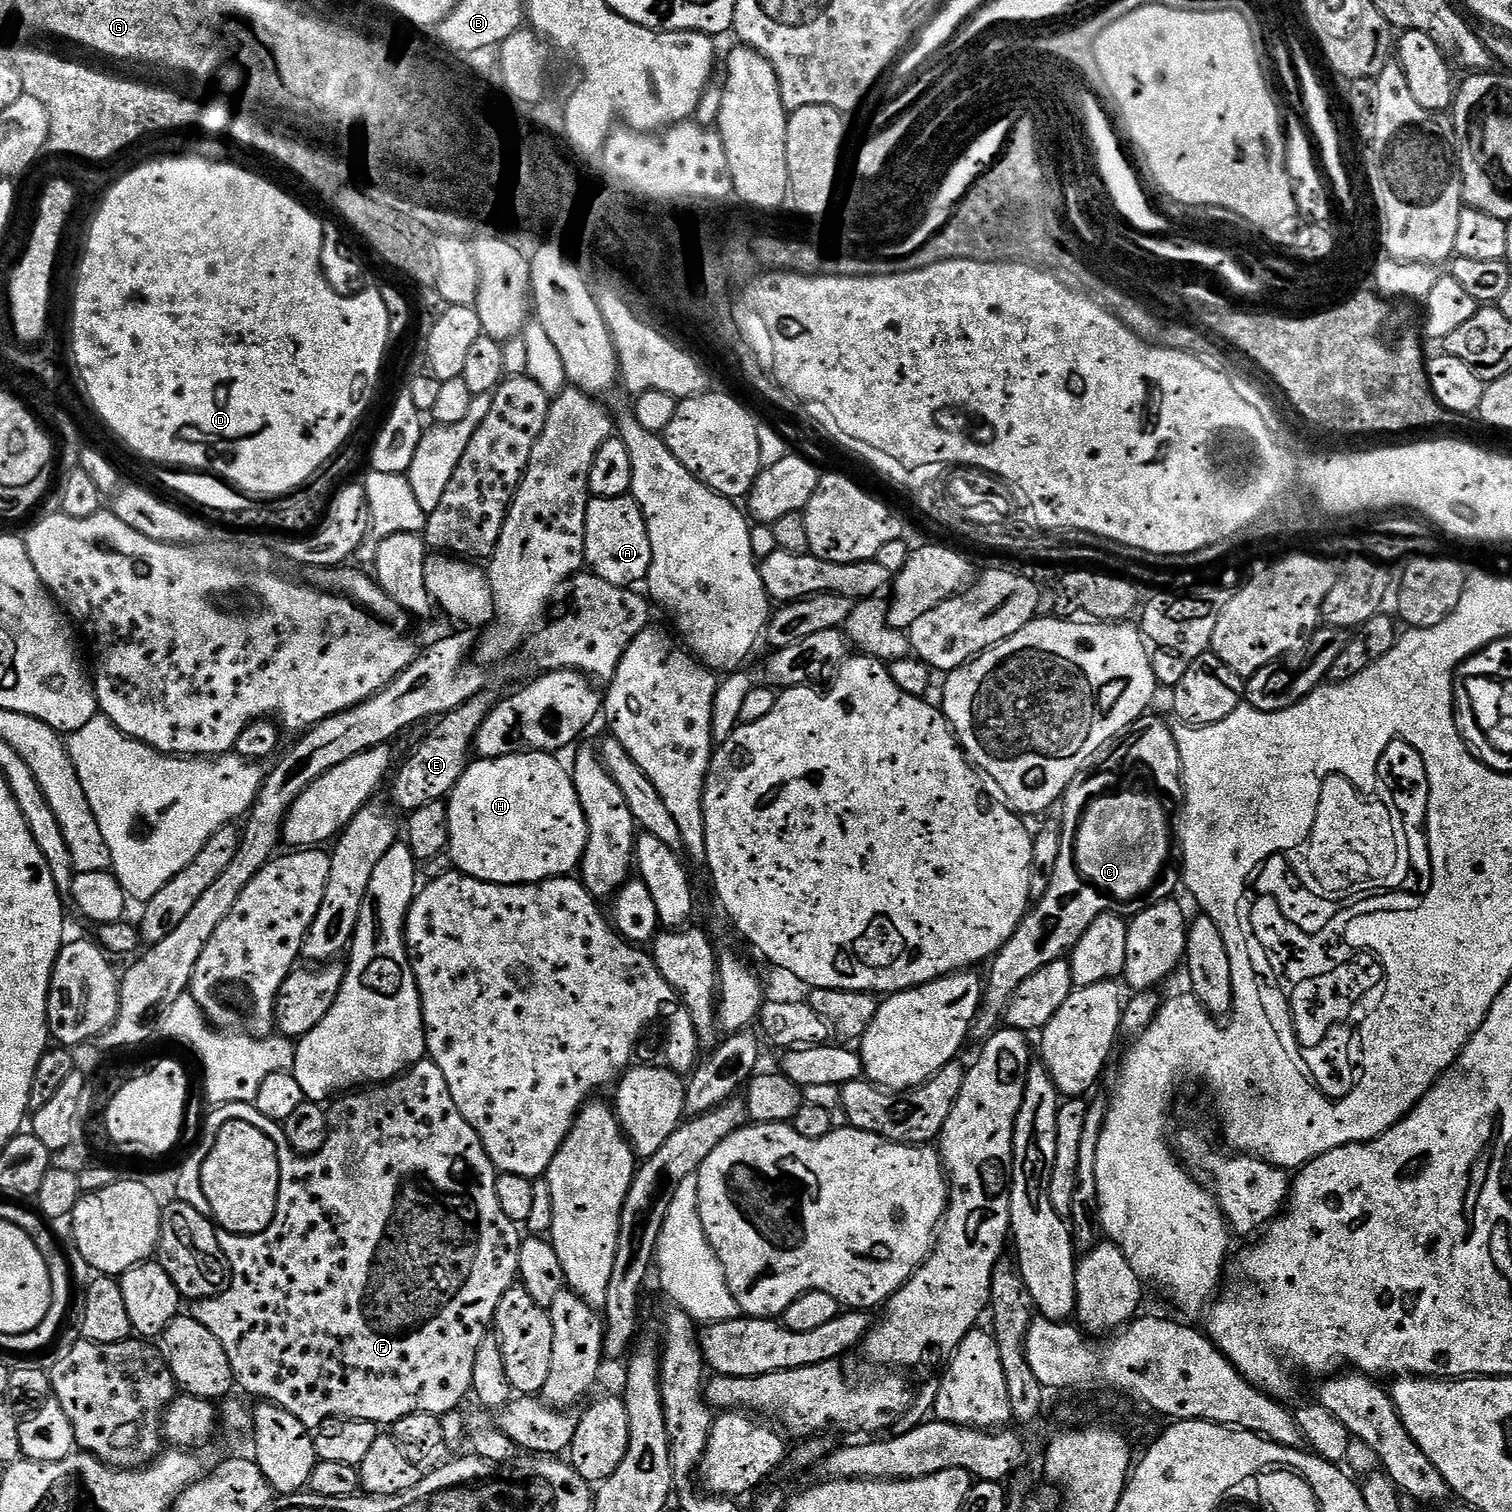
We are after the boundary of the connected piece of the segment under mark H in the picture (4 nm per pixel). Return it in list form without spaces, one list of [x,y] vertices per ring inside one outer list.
[[[525,750],[493,760],[476,758],[469,763],[462,774],[462,778],[454,786],[452,795],[447,797],[446,800],[448,821],[450,822],[447,855],[452,856],[453,862],[456,863],[453,864],[455,871],[463,872],[465,876],[472,876],[476,880],[490,882],[491,884],[540,884],[543,880],[567,877],[579,869],[580,860],[584,856],[586,842],[588,841],[588,823],[584,817],[576,788],[572,785],[569,769],[567,767],[563,768],[556,760],[559,759],[551,752]]]

